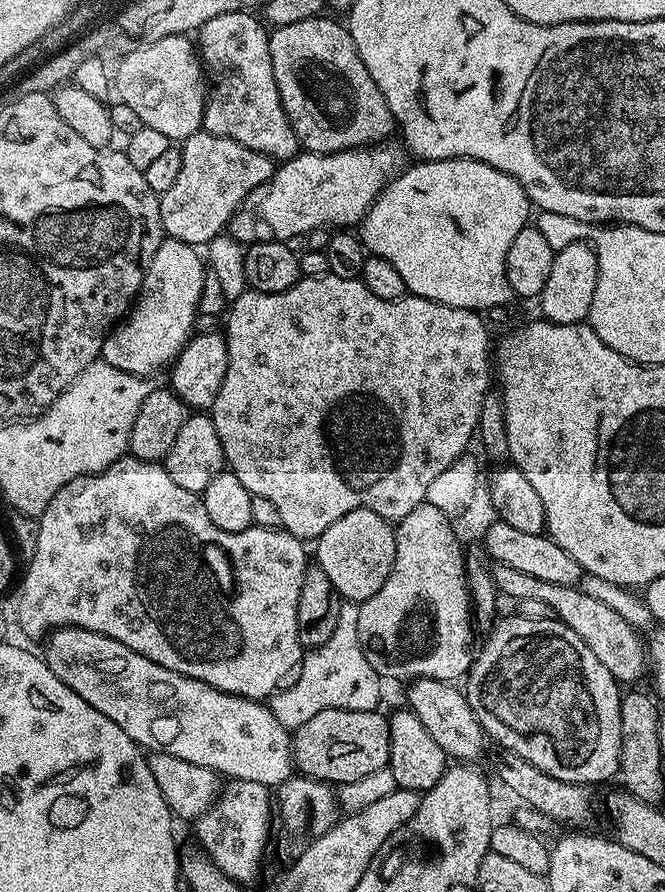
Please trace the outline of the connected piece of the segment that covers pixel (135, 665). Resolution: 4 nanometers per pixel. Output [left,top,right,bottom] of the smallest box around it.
[46,628,292,790]

